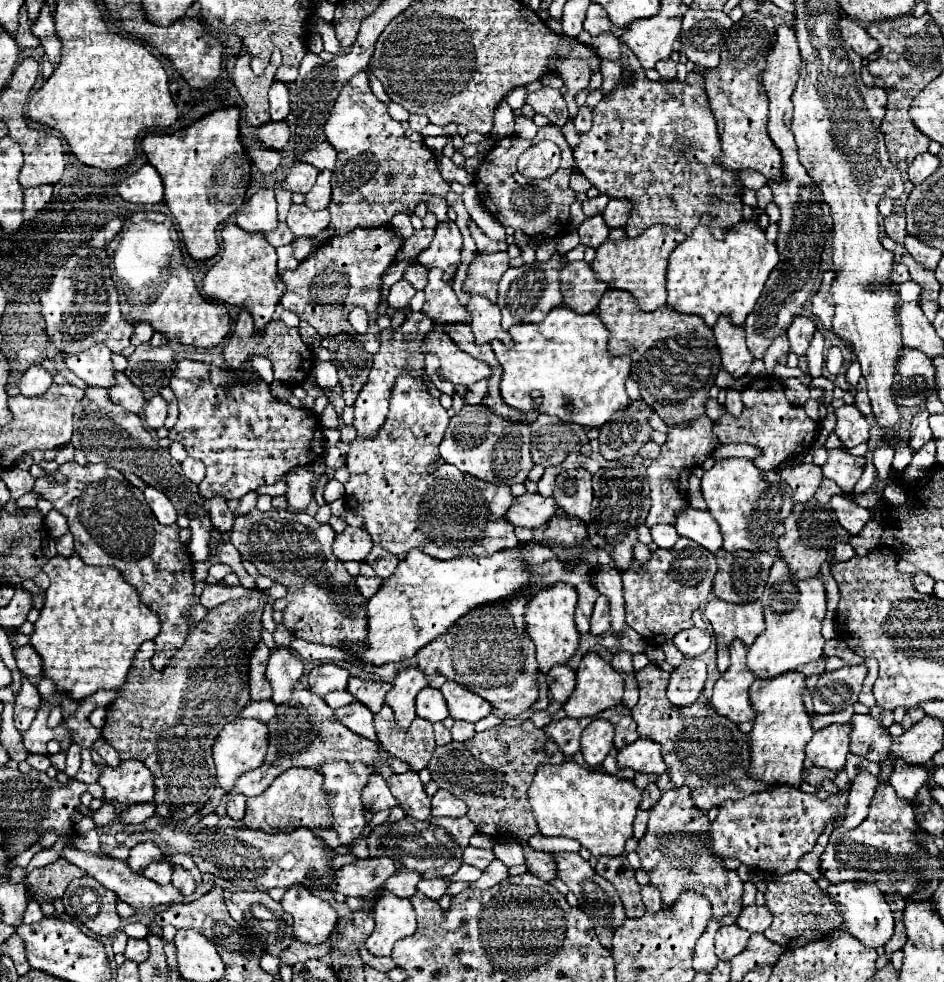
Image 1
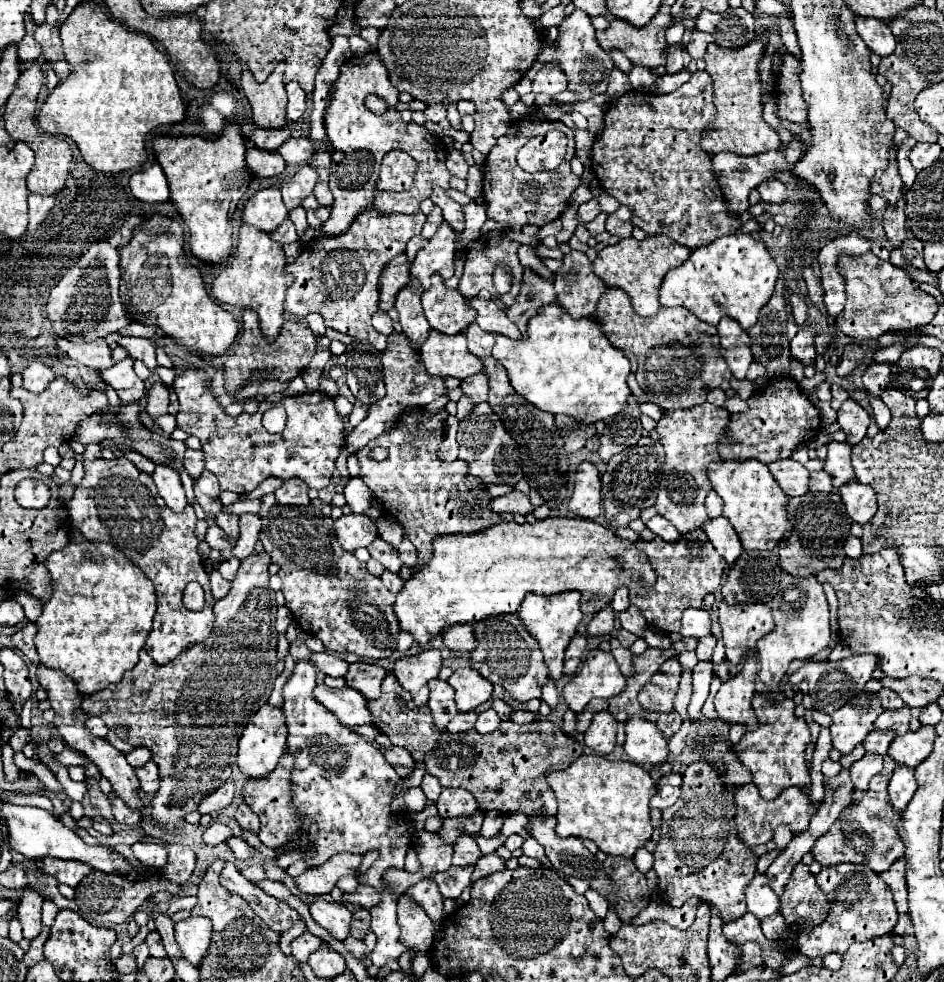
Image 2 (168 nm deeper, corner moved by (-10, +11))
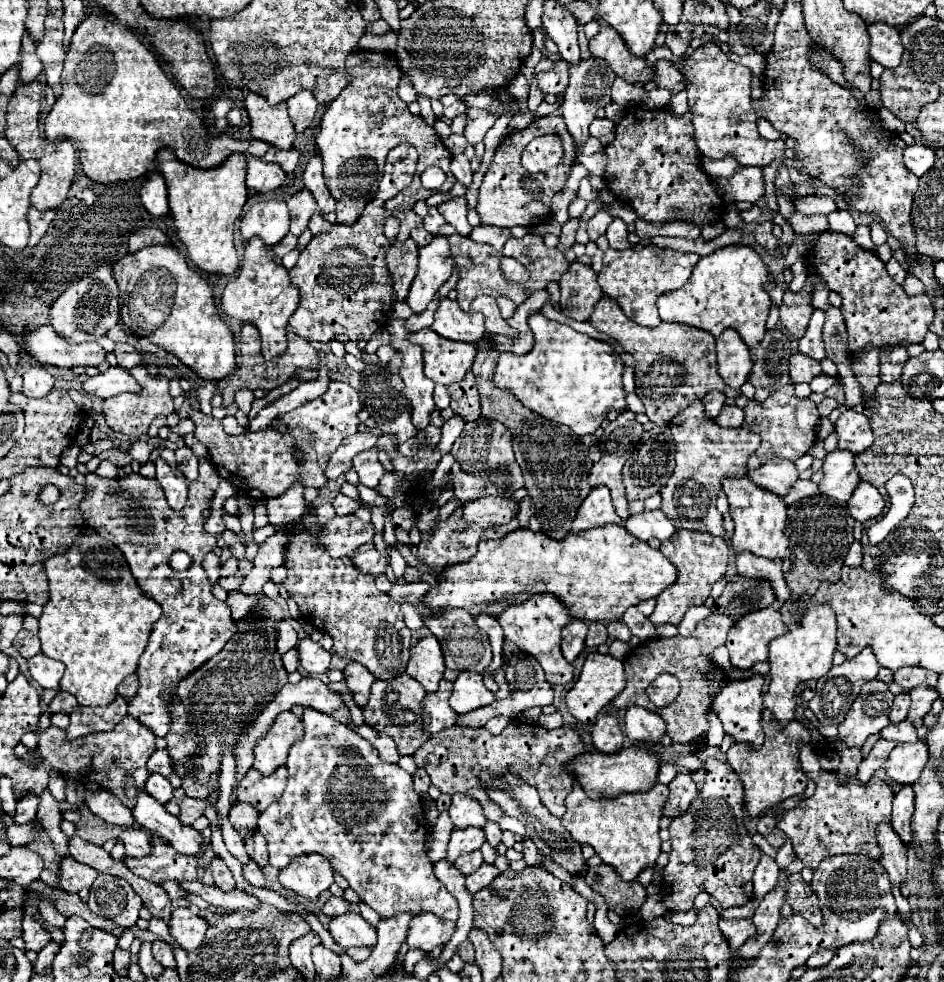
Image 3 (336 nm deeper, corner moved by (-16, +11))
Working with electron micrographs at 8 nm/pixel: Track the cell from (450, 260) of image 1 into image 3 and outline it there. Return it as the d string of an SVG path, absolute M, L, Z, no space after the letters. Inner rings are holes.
M438 236L428 246L418 248L418 270L410 284L406 304L414 314L426 310L438 288L452 276L452 258L448 240Z

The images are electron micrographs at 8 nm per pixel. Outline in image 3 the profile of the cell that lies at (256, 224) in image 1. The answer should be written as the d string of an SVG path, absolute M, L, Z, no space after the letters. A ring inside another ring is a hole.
M264 200L252 204L240 222L240 238L248 242L252 236L262 238L264 244L276 246L286 234L290 226L290 214L286 202Z

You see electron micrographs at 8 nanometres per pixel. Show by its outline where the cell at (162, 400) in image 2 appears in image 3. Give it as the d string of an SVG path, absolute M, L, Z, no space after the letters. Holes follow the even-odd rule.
M136 366L130 372L138 380L138 384L140 384L142 390L138 394L120 394L120 396L112 396L112 398L104 400L102 402L102 414L104 414L106 426L112 428L114 432L128 434L128 436L140 436L140 434L146 434L150 422L158 414L168 416L170 412L174 412L174 402L172 402L172 396L168 392L168 380L166 378L148 374L144 366Z

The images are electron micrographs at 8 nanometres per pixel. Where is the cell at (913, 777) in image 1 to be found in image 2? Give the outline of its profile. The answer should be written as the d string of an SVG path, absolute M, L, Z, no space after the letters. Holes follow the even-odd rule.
M896 764L894 774L890 778L890 786L888 786L888 794L890 794L890 802L896 810L904 810L906 804L910 802L910 798L914 796L918 782L914 776L912 768L906 768L902 764Z

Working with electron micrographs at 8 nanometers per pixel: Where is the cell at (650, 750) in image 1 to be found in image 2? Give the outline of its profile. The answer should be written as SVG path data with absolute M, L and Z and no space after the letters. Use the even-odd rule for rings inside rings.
M632 716L626 722L624 752L636 764L664 764L668 760L668 742L662 732L642 716Z

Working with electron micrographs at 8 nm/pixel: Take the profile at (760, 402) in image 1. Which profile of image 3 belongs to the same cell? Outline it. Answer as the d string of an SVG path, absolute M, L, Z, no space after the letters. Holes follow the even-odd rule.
M792 384L772 392L766 398L766 402L762 402L762 404L758 404L754 400L748 400L748 404L744 406L744 414L746 416L744 416L742 428L752 430L752 432L760 434L760 438L762 438L760 448L748 460L748 470L754 470L754 468L758 468L764 462L774 460L774 458L786 458L786 460L794 462L800 456L808 454L808 450L816 442L814 428L816 428L818 418L820 418L818 410L816 410L816 404L810 398L800 400L794 394L794 386Z

